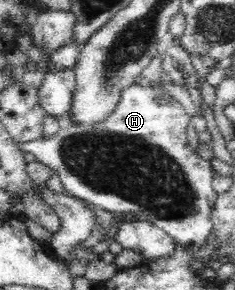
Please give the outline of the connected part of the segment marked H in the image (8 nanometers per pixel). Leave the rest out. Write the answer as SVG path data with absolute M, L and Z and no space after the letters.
M133 84L121 93L121 99L113 113L102 123L62 124L53 139L45 141L16 142L25 152L33 153L36 159L59 173L64 189L72 197L95 203L98 208L111 213L145 213L147 222L166 231L176 242L198 254L210 231L210 218L218 194L214 191L215 170L211 160L198 156L189 146L187 125L191 116L173 95L159 85L150 87Z

